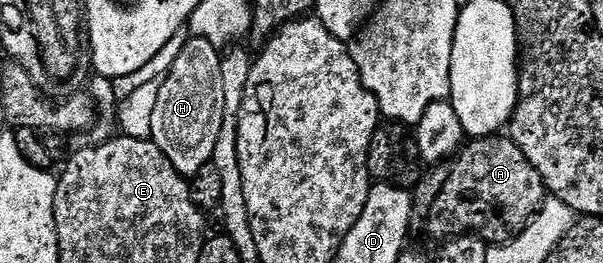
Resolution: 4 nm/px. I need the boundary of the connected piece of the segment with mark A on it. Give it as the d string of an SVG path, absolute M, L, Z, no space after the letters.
M494 134L474 139L470 144L473 145L469 149L456 153L454 164L448 169L453 180L444 177L449 184L449 217L454 229L468 230L493 246L504 244L512 240L541 207L547 196L545 181L511 138Z

